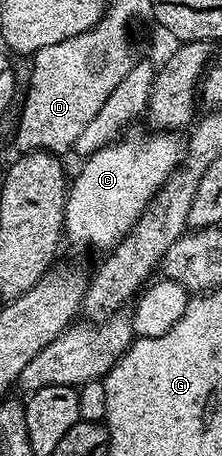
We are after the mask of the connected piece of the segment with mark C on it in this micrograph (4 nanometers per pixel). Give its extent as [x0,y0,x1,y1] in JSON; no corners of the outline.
[64,128,186,251]

